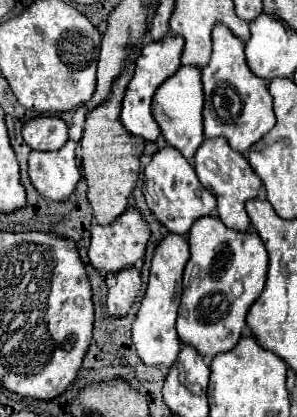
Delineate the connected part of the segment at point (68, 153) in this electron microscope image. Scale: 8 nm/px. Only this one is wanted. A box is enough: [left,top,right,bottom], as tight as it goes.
[27,139,81,201]

